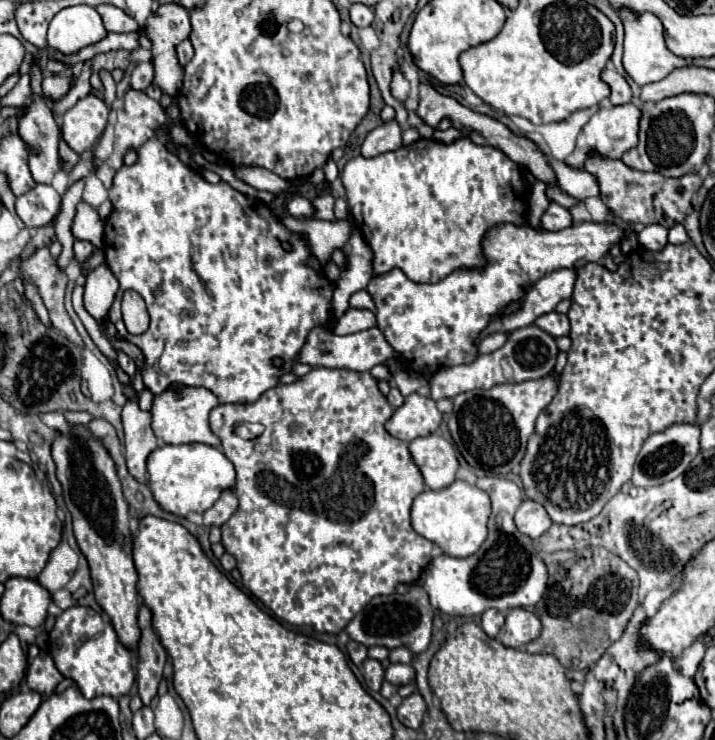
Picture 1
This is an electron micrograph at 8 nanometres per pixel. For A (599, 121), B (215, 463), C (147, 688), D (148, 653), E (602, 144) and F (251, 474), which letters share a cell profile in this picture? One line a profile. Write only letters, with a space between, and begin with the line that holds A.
A E
B
C D
F

